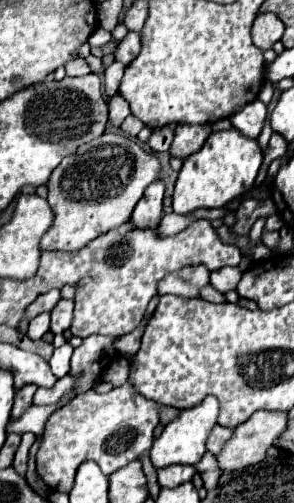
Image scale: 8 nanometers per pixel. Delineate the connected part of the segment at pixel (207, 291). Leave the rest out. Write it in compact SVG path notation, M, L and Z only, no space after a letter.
M208 284L208 286L204 286L204 288L200 290L200 298L202 298L202 300L206 300L206 302L216 302L216 304L224 302L224 296L222 296L218 290L214 290L210 284Z

